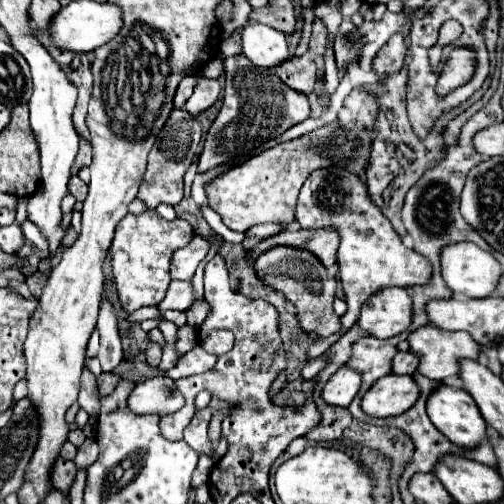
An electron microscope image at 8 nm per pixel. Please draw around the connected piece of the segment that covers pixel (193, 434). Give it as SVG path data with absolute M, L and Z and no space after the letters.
M209 406L203 410L197 410L193 420L185 428L185 442L195 450L195 452L211 452L211 440L207 436L207 428L211 422L211 410Z

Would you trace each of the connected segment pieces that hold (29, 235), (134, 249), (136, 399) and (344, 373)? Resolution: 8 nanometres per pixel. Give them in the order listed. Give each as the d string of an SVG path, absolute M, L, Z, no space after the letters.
M25 220L23 224L23 234L25 234L25 238L29 240L29 242L33 242L39 250L43 250L43 252L47 252L49 250L49 246L47 246L47 240L41 236L41 232L37 230L37 226L35 224L31 224L29 220Z
M145 210L141 214L127 214L115 228L115 238L111 244L111 264L113 264L113 282L121 308L131 314L143 306L157 306L169 288L169 264L175 250L189 244L193 238L193 228L175 218L173 222L161 218L155 210Z
M151 378L137 384L129 396L129 408L137 414L157 414L167 416L185 406L183 394L175 388L171 378Z
M341 368L333 374L333 378L325 384L323 398L327 404L349 406L361 388L361 376L351 368Z

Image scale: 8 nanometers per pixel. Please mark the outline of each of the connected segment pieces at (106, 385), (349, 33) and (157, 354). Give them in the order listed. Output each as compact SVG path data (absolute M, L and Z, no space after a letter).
M101 374L101 376L97 376L99 396L107 396L107 394L111 394L111 392L115 390L115 386L117 386L117 380L121 380L121 378L115 376L115 374Z
M347 18L341 22L337 30L337 38L333 38L333 52L335 52L335 62L337 70L345 70L351 62L359 62L361 52L363 52L365 40L361 38L359 28Z
M151 342L149 348L145 350L145 356L147 356L147 364L149 364L151 368L157 368L159 362L161 362L161 348L159 348L159 344Z

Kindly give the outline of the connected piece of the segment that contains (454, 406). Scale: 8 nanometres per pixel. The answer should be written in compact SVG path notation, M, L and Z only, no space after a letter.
M445 384L439 386L427 400L427 414L429 414L431 422L435 424L435 428L459 448L473 450L473 448L481 446L481 442L487 438L487 424L479 412L479 408L477 408L475 400L463 390L453 390Z

